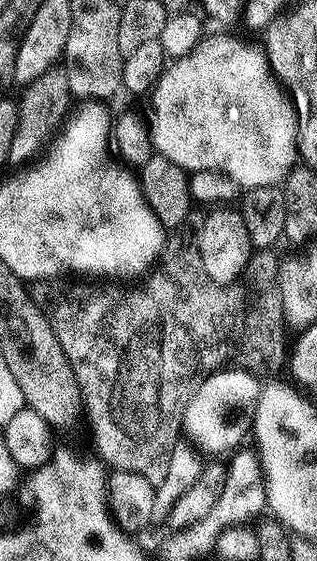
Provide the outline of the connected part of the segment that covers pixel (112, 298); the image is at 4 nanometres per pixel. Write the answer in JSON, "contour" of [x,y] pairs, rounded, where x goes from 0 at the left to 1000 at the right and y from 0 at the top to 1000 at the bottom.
{"contour":[[[811,449],[789,458],[779,476],[785,503],[773,506],[694,508],[666,492],[653,492],[653,478],[634,481],[621,474],[621,488],[609,488],[609,474],[584,474],[584,460],[571,460],[571,474],[546,481],[546,474],[514,474],[505,467],[486,472],[464,494],[423,517],[366,517],[356,506],[306,506],[319,510],[180,510],[155,517],[158,504],[142,499],[117,499],[101,504],[98,522],[104,537],[132,547],[167,576],[167,590],[199,620],[208,638],[230,654],[240,668],[243,686],[252,690],[262,708],[262,731],[281,738],[281,759],[293,765],[293,784],[306,791],[315,822],[334,832],[356,838],[397,838],[451,848],[451,856],[502,861],[533,847],[546,807],[565,799],[558,788],[577,781],[577,747],[584,743],[584,724],[609,706],[609,697],[647,679],[650,674],[685,665],[691,660],[776,660],[782,667],[836,670],[845,660],[874,660],[886,651],[902,651],[905,620],[899,627],[899,551],[886,540],[886,512],[874,508],[874,485],[880,480],[877,455],[861,449]]]}

